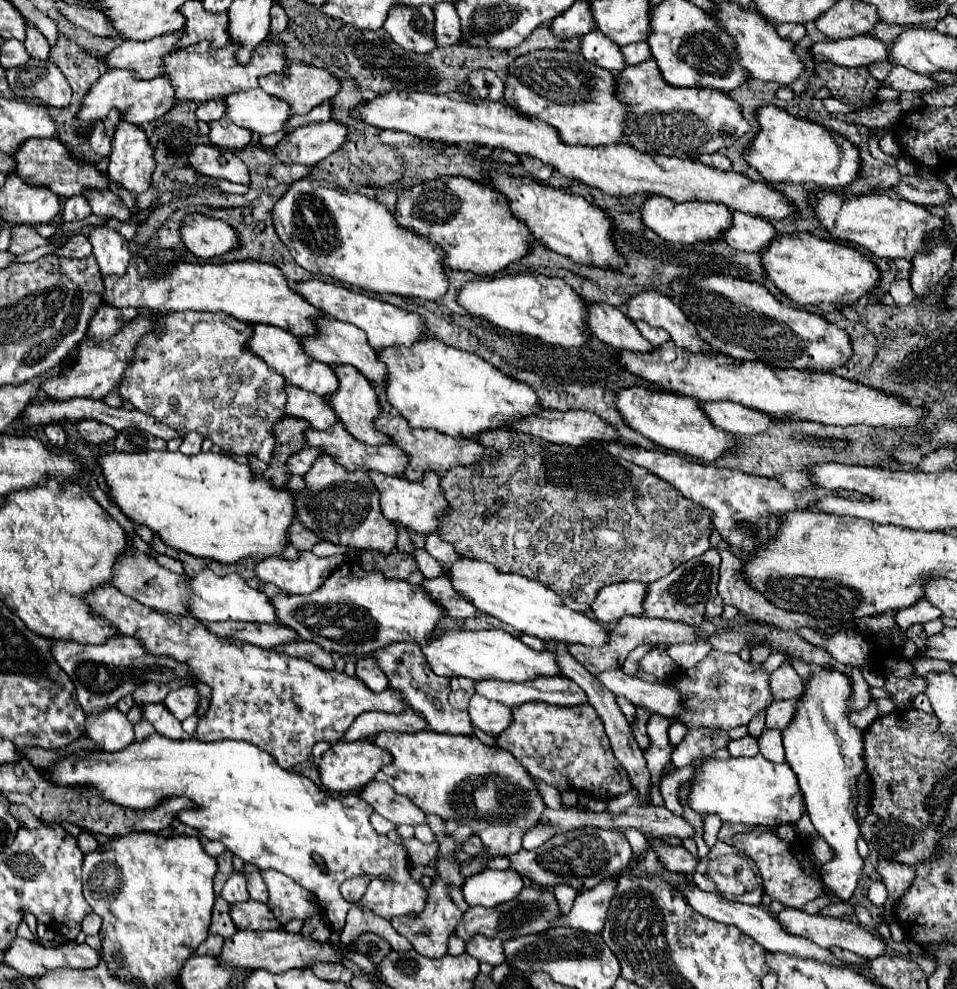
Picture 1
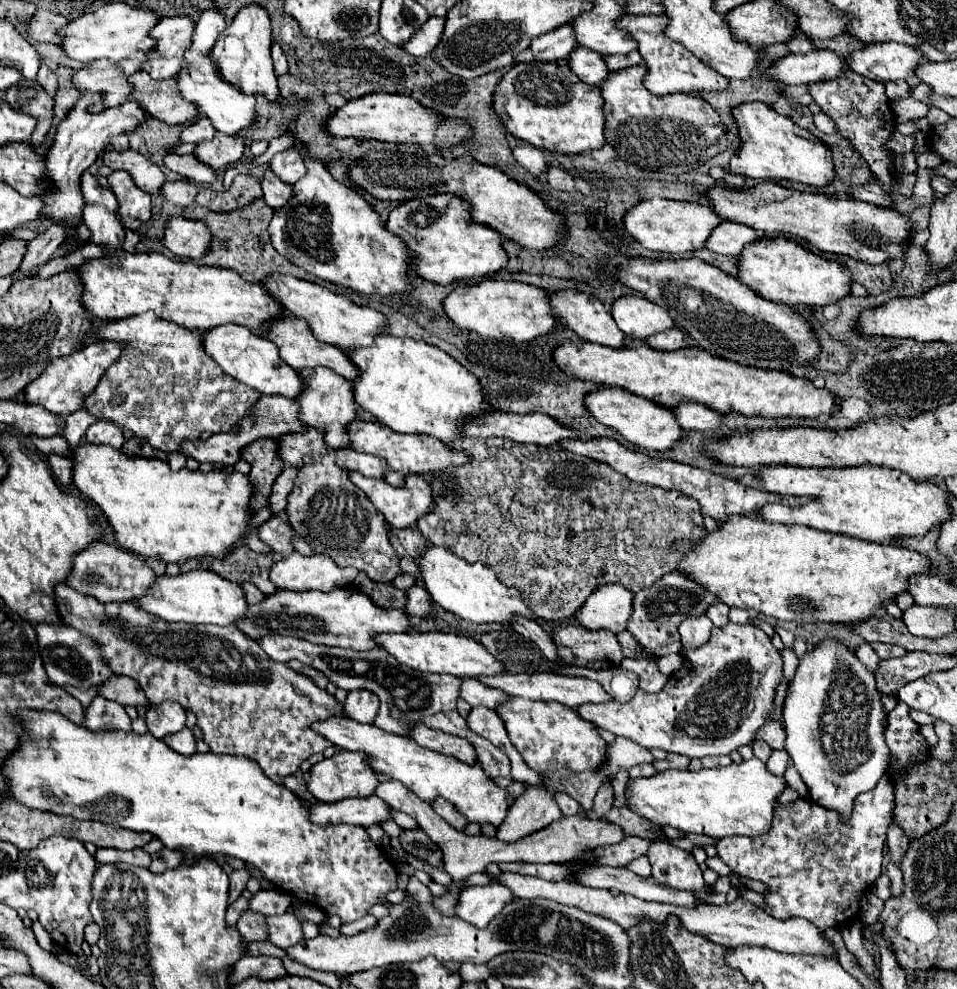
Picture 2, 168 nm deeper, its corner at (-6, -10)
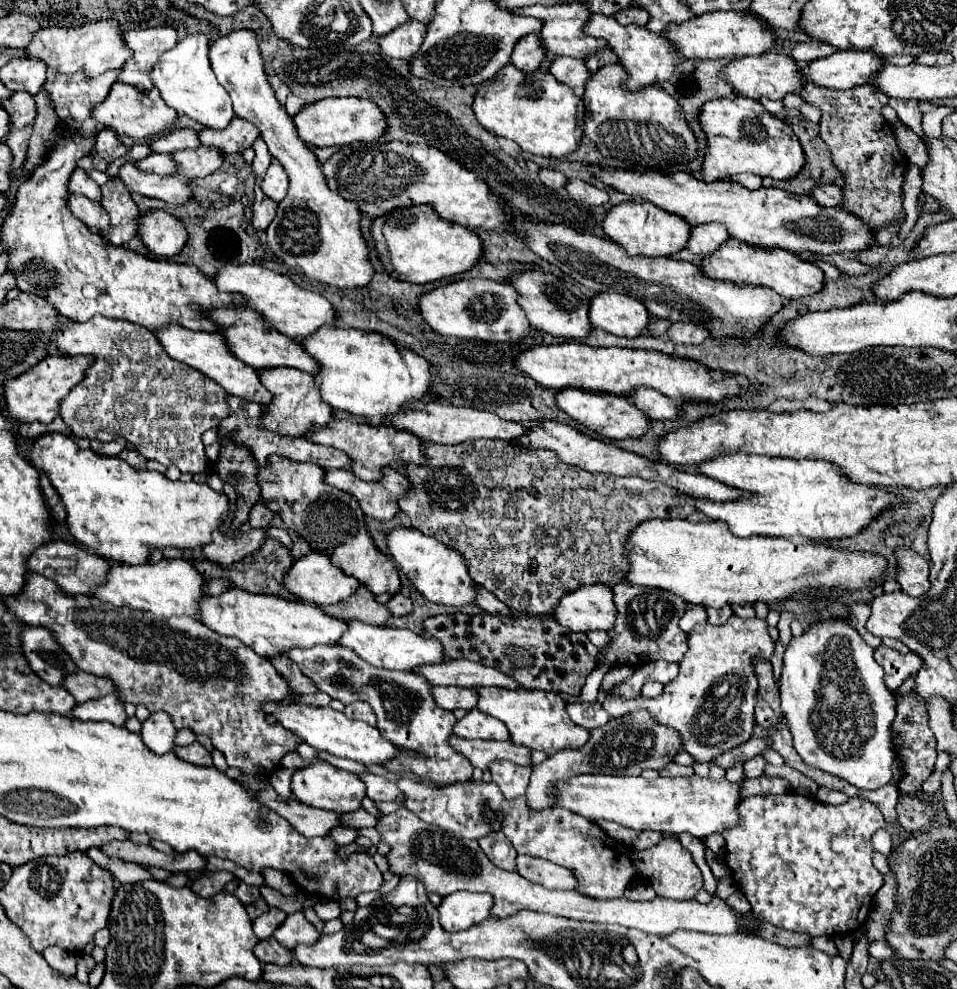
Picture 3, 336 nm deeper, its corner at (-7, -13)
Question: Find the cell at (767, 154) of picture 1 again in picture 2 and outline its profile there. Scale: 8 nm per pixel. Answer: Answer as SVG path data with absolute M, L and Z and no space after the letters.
M741 103L733 111L733 119L739 127L741 145L729 161L729 171L753 179L787 179L807 185L827 185L835 173L831 163L831 151L813 133L797 127L789 117L779 115L765 103Z

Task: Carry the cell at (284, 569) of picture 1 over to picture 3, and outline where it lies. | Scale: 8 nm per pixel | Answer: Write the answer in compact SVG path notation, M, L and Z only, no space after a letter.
M308 552L306 556L294 560L294 564L284 574L284 588L290 594L296 594L300 600L314 602L314 604L320 604L320 606L336 604L336 602L348 598L350 594L356 592L358 584L360 582L354 576L348 576L342 570L338 570L336 566L332 566L330 558L326 554L320 554L320 552Z

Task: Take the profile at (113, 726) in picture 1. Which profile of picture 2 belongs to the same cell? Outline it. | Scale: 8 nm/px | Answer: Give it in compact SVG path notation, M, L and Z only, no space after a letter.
M97 695L89 707L85 707L85 721L83 725L91 731L131 731L131 719L125 713L123 705L103 699Z

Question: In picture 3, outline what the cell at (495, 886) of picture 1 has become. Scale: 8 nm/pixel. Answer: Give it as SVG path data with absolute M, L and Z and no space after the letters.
M456 892L448 894L438 906L440 924L448 932L468 930L470 926L486 920L492 910L490 894L472 894L472 892Z

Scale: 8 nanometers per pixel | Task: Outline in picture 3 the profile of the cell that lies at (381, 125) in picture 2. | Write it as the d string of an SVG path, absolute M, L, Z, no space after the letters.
M326 98L302 108L294 116L296 130L306 144L344 146L352 142L378 142L388 132L386 116L370 98Z

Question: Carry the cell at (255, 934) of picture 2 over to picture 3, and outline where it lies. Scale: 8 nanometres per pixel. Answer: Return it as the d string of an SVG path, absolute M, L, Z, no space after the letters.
M266 938L266 940L260 940L256 946L254 946L254 954L258 956L260 962L274 962L274 964L280 964L280 966L286 966L292 962L292 952L286 950L284 946L280 946L276 942L276 938Z

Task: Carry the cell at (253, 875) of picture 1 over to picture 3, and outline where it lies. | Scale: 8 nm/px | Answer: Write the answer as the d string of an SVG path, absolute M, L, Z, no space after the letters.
M270 908L268 912L264 912L262 916L258 916L252 926L254 926L254 934L264 940L268 936L272 936L272 932L286 920L286 912L280 908Z

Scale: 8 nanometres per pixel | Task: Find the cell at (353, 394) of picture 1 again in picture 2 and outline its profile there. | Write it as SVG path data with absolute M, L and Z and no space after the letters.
M315 367L313 371L311 369L303 369L303 371L299 371L299 377L303 379L303 391L295 397L295 401L299 403L299 419L305 425L311 425L311 427L317 427L317 429L325 431L323 441L329 447L333 447L333 449L349 447L347 425L357 419L357 415L355 415L357 405L353 401L351 383L347 379L335 375L327 367Z

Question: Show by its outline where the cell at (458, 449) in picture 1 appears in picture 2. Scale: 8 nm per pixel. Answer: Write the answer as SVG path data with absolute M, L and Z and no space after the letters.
M351 421L347 427L351 449L359 453L369 453L375 457L381 457L385 461L385 473L383 479L393 487L403 487L405 475L411 473L433 473L437 469L445 469L449 465L465 465L467 455L461 451L449 451L439 439L429 435L403 435L397 433L377 421Z

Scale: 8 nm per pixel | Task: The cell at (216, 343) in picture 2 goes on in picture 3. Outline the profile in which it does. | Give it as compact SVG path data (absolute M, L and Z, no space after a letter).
M168 326L164 330L158 330L156 336L164 346L164 350L170 354L170 358L176 358L180 362L186 362L188 366L194 366L196 370L200 370L202 374L218 382L228 394L250 400L250 402L258 402L258 404L266 404L272 400L272 394L268 394L268 390L264 390L260 382L258 370L236 358L236 354L230 350L222 332L194 332L182 326L174 326L174 328Z

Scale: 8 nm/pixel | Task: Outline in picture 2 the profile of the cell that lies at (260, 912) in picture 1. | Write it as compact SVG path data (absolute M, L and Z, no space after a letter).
M291 911L279 917L269 917L267 927L269 927L269 941L281 949L287 949L295 945L299 939L303 939L301 923Z

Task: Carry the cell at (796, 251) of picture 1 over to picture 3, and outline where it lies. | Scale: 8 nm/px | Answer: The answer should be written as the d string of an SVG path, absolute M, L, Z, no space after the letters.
M734 238L724 242L724 246L720 246L720 250L716 250L716 254L706 256L700 268L704 270L704 274L708 274L708 278L726 280L726 282L734 282L734 284L766 286L788 300L812 296L824 288L824 272L816 264L806 262L798 254L792 254L782 248L750 246L750 244L744 244Z

